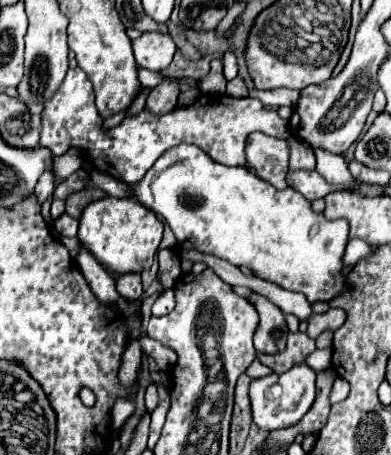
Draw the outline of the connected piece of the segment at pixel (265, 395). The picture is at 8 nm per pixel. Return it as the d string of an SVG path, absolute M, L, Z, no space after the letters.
M299 363L283 375L271 373L267 377L253 379L249 387L249 397L253 405L253 421L259 429L273 431L291 427L309 411L309 407L315 401L315 371L305 363Z

